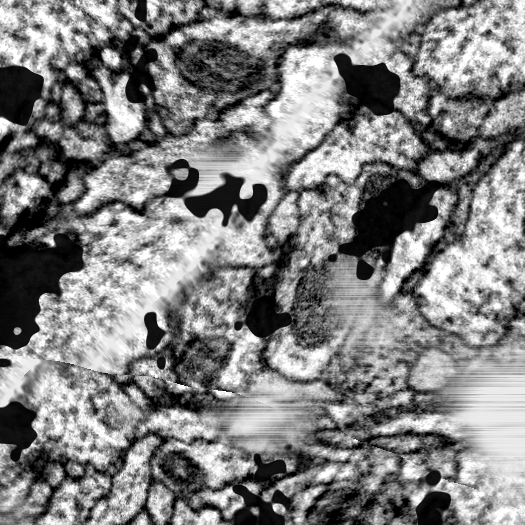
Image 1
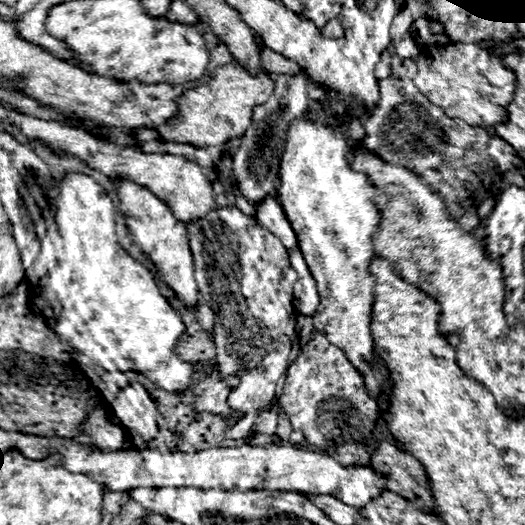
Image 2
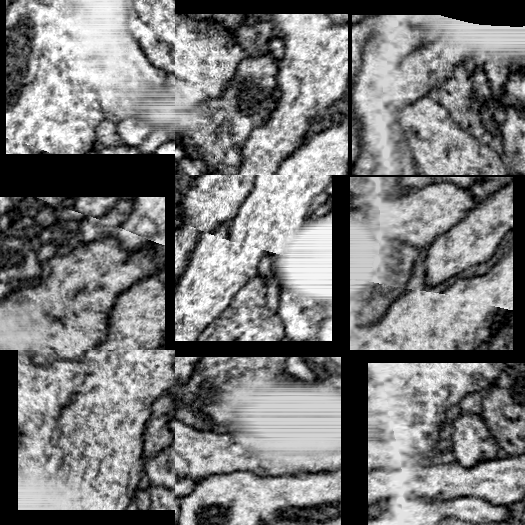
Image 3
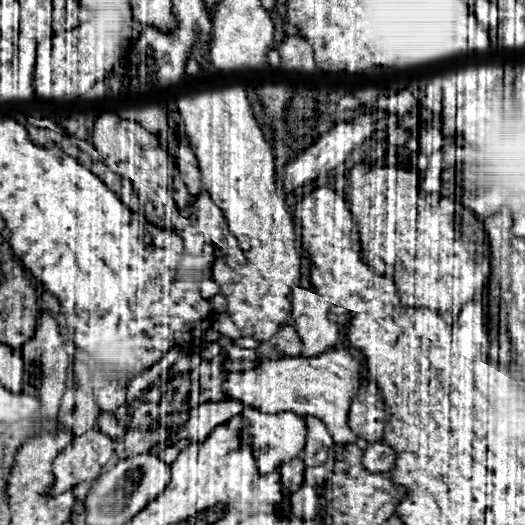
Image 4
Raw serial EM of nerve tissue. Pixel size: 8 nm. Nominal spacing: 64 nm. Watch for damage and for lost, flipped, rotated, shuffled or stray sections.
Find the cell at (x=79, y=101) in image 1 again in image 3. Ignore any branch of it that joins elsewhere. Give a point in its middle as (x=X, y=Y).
(x=106, y=130)

